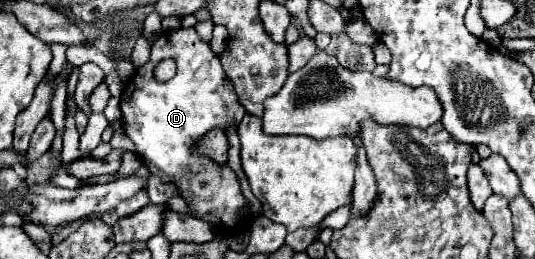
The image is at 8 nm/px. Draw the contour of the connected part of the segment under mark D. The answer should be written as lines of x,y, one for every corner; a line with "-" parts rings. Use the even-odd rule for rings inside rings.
194,28
160,34
152,44
150,60
140,66
126,84
120,98
120,110
122,128
134,142
140,160
156,166
170,178
170,184
174,184
178,194
186,200
194,218
218,228
238,228
242,220
252,214
248,200
242,196
236,172
228,164
218,164
212,158
194,154
194,148
210,130
220,128
226,132
226,126
236,126
246,112
218,56
198,38
-
166,58
176,62
178,72
172,80
158,82
154,68

